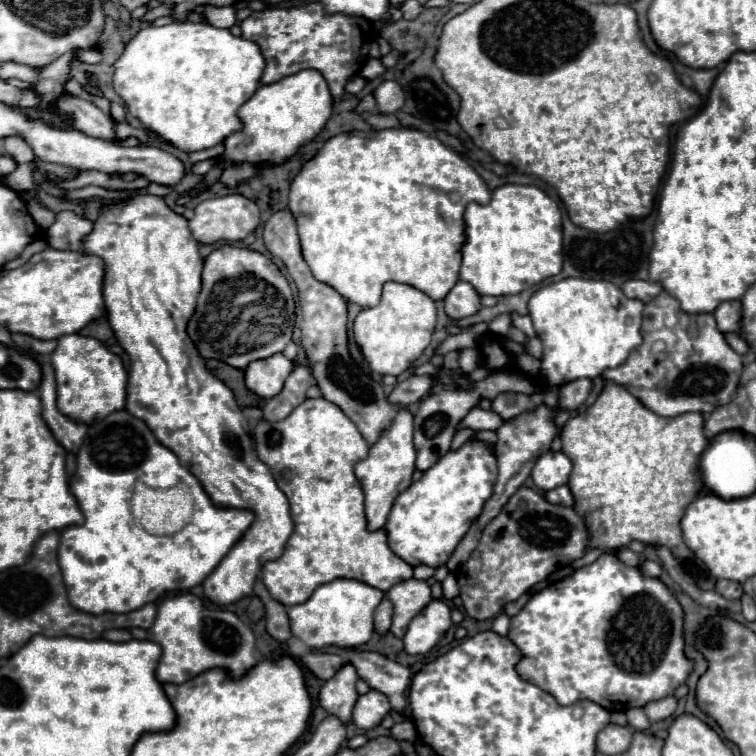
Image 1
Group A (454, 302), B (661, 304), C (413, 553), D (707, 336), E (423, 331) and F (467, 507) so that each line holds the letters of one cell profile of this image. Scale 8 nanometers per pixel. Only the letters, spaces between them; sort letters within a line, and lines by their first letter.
A
B D
C F
E

